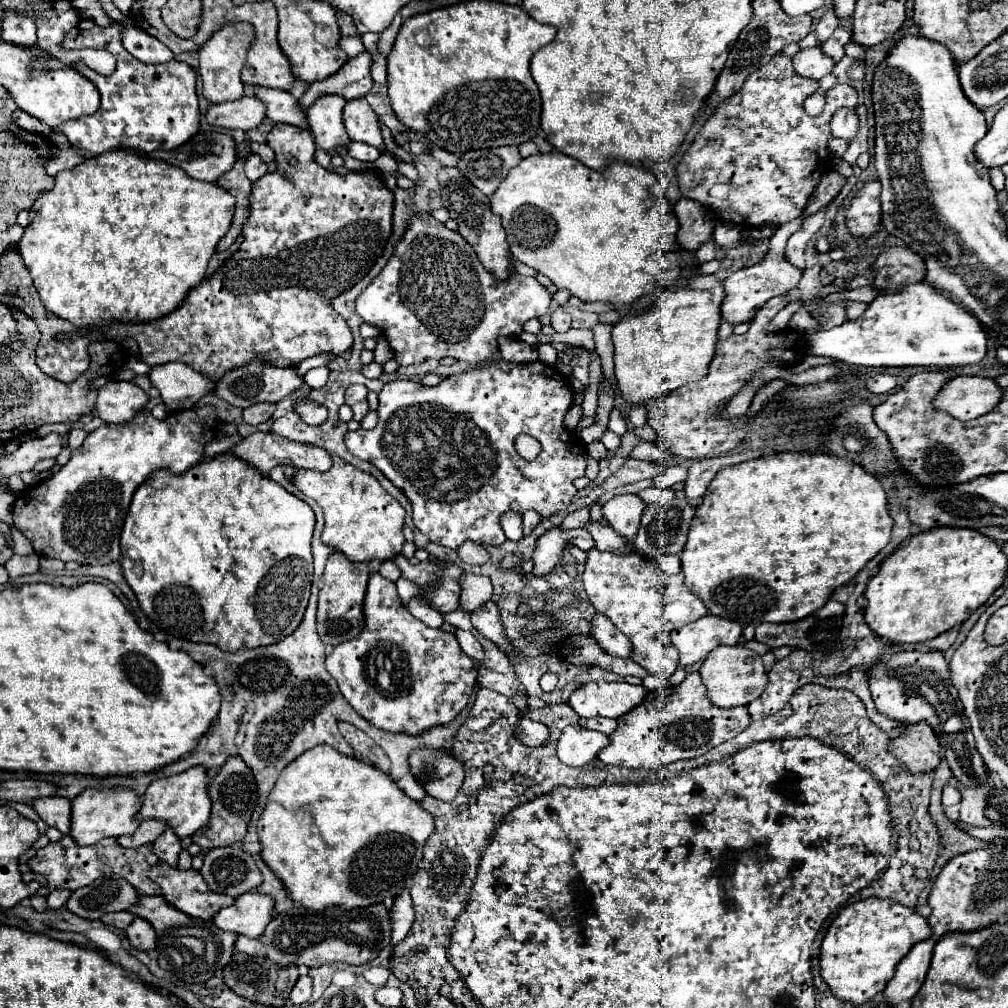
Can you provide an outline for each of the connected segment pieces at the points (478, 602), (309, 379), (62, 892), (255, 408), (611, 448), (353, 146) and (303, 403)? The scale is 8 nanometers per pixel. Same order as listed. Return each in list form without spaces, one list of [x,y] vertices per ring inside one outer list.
[[[464,573],[460,577],[460,587],[462,587],[460,607],[464,607],[466,611],[480,609],[492,597],[492,583],[484,575],[466,575]]]
[[[316,367],[316,369],[310,369],[306,375],[304,375],[304,383],[310,387],[310,389],[320,389],[328,383],[328,373],[330,369],[328,367]]]
[[[54,889],[48,897],[46,897],[46,903],[48,903],[48,909],[60,909],[70,897],[70,891],[66,889]]]
[[[258,403],[258,405],[252,405],[248,409],[242,411],[242,419],[248,423],[248,425],[260,425],[264,421],[268,421],[274,413],[276,405],[274,403]]]
[[[606,431],[604,437],[602,437],[602,443],[604,443],[604,447],[608,449],[608,453],[606,453],[604,459],[610,459],[610,457],[614,457],[614,453],[616,453],[618,447],[620,447],[620,435],[616,435],[616,433],[612,433],[612,431]]]
[[[350,143],[350,149],[348,149],[348,155],[363,162],[374,162],[380,157],[380,151],[366,145],[366,143]]]
[[[298,397],[294,411],[308,425],[320,425],[324,419],[328,419],[328,409],[324,409],[320,403],[312,403],[308,397]]]

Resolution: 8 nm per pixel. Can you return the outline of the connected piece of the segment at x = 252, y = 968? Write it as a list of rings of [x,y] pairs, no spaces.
[[[234,951],[228,967],[224,967],[222,971],[222,979],[240,997],[270,1007],[282,1007],[288,1001],[288,993],[298,979],[298,967],[296,965],[282,967],[278,963],[272,963],[268,957],[250,957],[240,951]]]

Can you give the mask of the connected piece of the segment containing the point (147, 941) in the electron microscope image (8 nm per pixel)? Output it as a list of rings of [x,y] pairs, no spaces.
[[[136,917],[130,927],[126,929],[126,937],[130,941],[130,945],[138,951],[152,951],[156,945],[156,933],[152,929],[152,925],[148,925],[144,919]]]

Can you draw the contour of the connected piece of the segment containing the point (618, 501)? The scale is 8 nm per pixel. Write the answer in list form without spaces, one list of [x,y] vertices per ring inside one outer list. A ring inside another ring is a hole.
[[[638,495],[612,497],[604,507],[604,519],[626,539],[634,539],[646,503]]]

